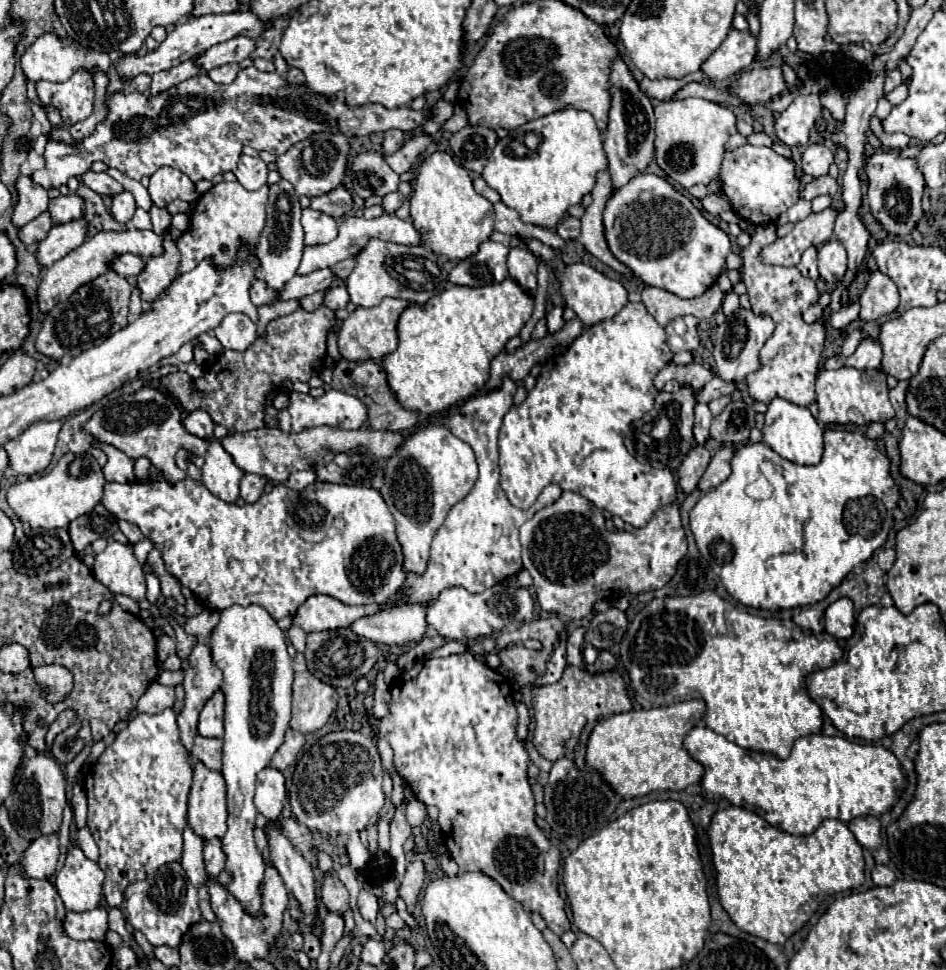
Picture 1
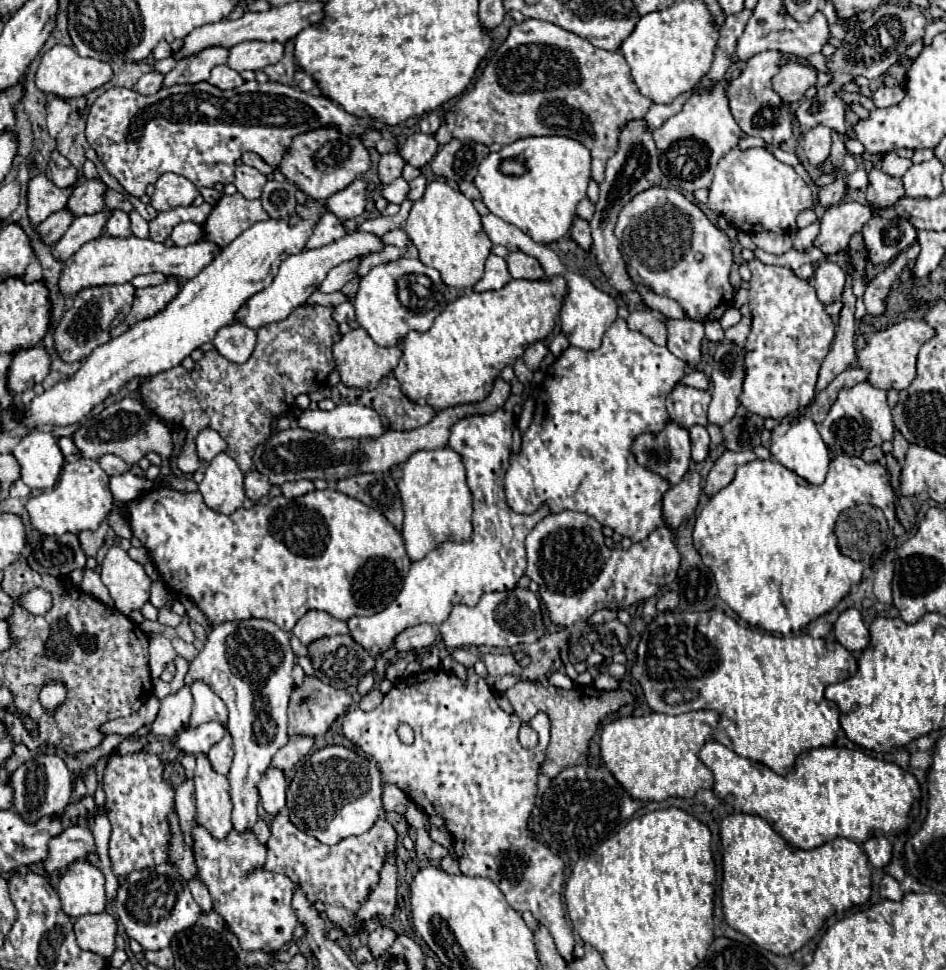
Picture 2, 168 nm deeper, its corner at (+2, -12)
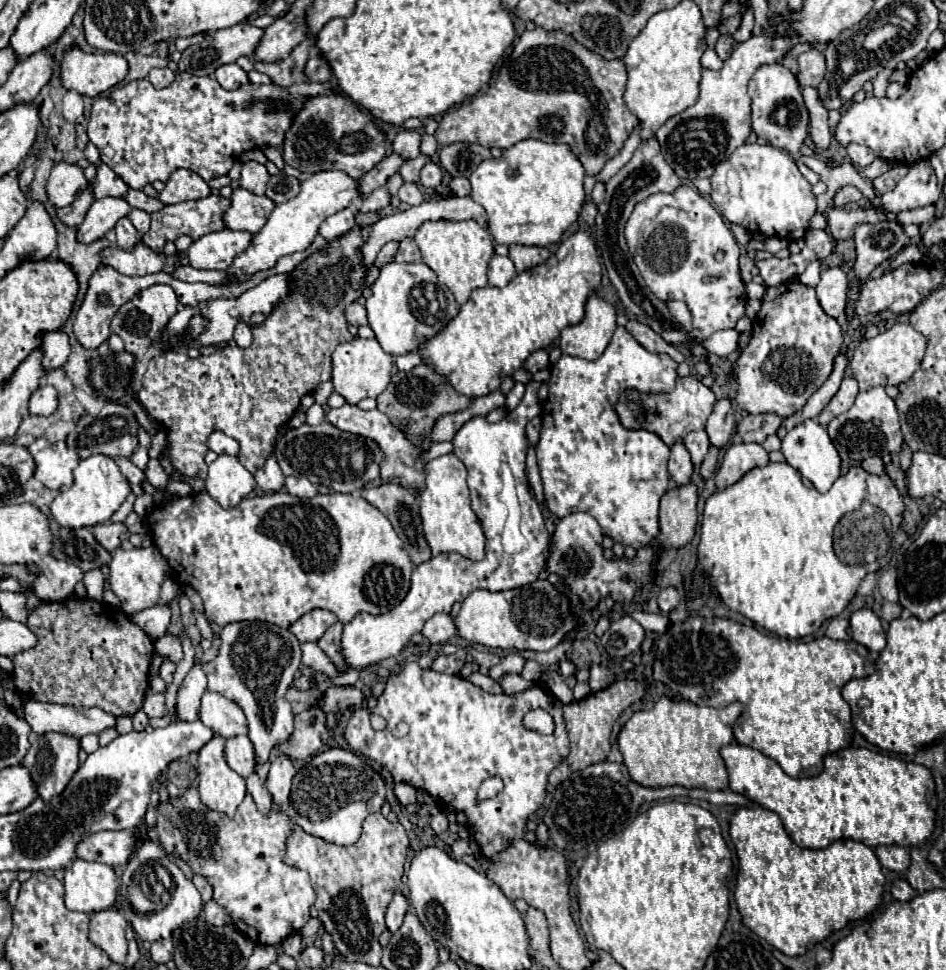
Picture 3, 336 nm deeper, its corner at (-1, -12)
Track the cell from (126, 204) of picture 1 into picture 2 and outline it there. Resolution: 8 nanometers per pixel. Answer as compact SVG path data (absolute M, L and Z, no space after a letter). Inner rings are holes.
M113 210L107 224L105 224L105 230L109 236L131 236L131 228L129 228L129 214L123 212L123 210Z

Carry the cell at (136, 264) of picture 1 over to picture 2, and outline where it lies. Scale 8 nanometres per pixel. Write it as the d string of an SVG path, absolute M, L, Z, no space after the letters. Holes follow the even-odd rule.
M151 272L151 274L141 274L141 276L135 276L131 280L131 284L135 288L147 288L147 286L157 286L157 284L163 284L165 280L165 274L161 272Z

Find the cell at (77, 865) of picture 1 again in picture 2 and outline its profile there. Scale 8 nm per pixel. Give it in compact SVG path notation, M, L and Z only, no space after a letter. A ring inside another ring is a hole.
M77 860L67 866L57 892L63 912L71 918L105 912L105 878L99 868L85 860Z

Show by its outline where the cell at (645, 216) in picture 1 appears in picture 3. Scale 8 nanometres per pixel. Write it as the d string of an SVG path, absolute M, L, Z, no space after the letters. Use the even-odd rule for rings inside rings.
M680 186L674 194L654 194L638 202L626 222L626 242L646 286L662 302L680 300L688 306L696 342L718 330L734 328L746 314L746 288L738 268L740 246L724 218L700 192ZM718 250L724 250L722 260L716 260Z

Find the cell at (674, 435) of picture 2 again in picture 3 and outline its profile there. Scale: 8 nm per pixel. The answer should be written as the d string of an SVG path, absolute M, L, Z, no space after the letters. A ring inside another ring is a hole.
M682 442L674 444L674 448L672 448L670 460L668 460L668 474L676 486L690 484L692 460L690 460L690 454Z

